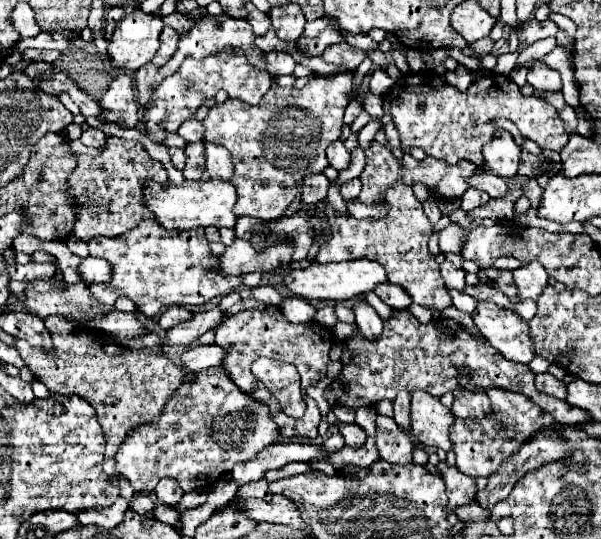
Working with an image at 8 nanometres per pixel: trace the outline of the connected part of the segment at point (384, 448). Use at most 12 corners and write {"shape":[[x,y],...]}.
{"shape":[[378,415],[381,458],[409,464],[413,442],[392,417]]}

